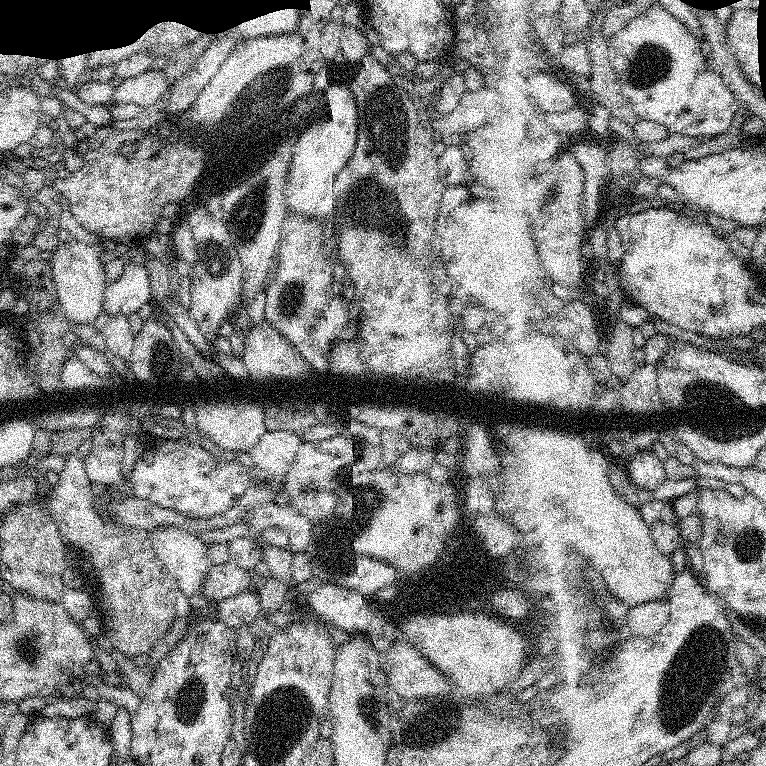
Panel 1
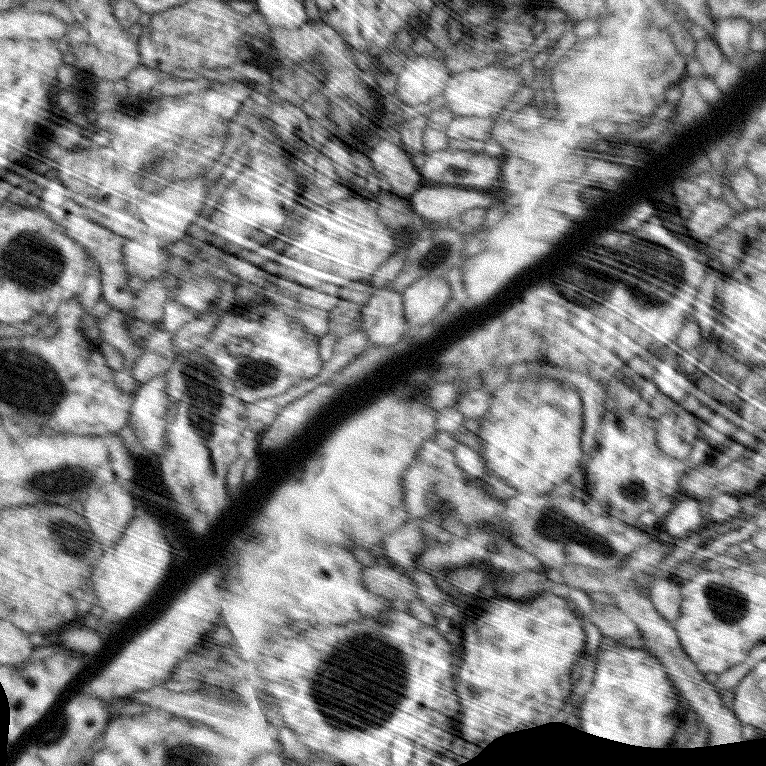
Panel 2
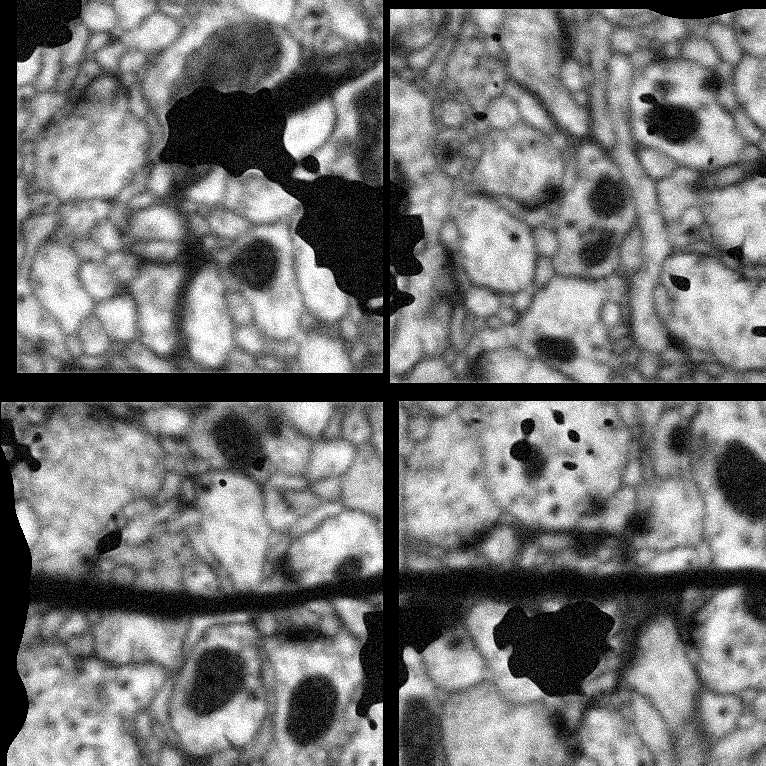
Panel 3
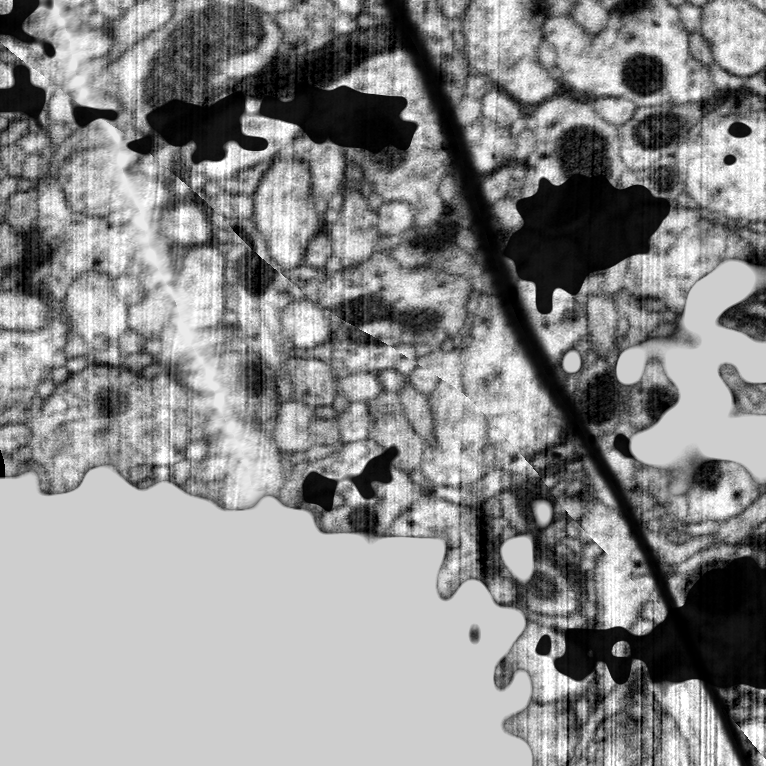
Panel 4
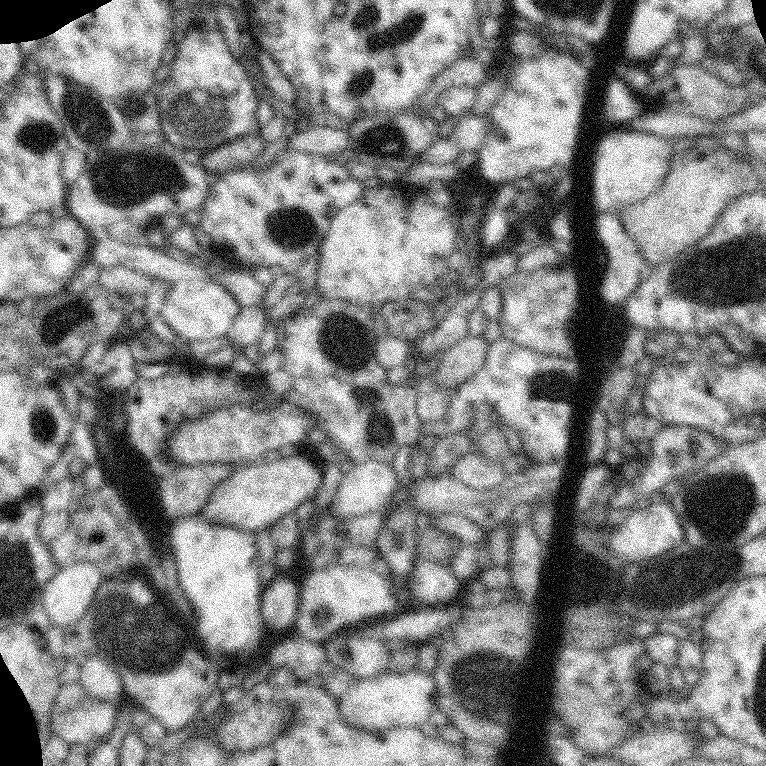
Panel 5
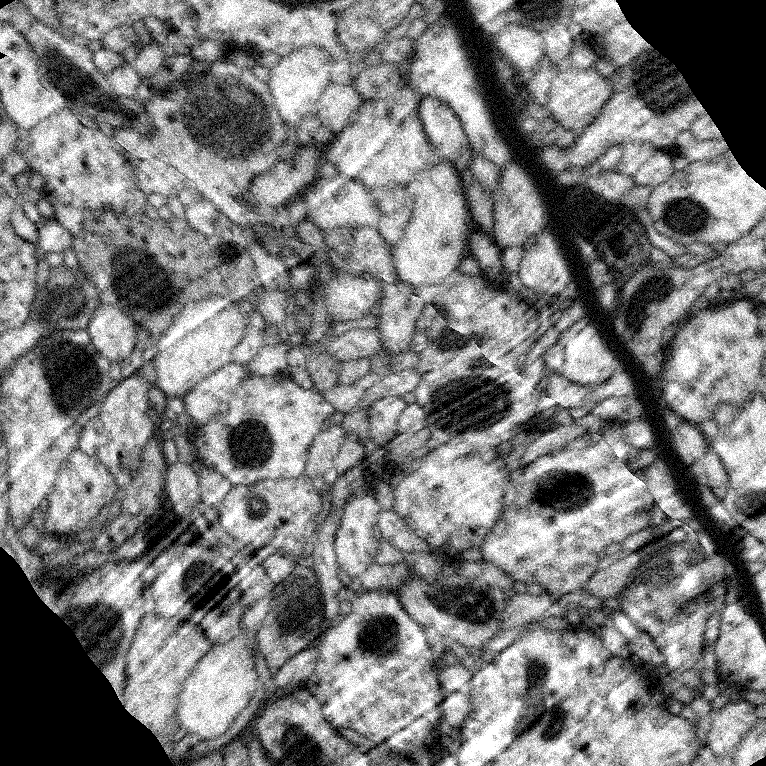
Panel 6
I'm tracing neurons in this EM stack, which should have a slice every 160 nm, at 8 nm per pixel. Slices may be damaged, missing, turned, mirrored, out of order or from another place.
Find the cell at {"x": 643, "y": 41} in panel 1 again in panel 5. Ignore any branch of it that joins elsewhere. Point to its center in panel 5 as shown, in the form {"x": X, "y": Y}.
{"x": 15, "y": 149}

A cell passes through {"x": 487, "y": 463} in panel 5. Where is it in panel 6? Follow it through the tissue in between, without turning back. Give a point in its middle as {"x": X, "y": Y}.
{"x": 360, "y": 344}

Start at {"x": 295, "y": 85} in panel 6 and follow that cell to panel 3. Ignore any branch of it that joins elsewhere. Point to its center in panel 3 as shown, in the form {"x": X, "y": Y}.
{"x": 54, "y": 281}

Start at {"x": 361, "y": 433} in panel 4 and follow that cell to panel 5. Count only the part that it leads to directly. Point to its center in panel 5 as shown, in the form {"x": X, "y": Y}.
{"x": 458, "y": 418}

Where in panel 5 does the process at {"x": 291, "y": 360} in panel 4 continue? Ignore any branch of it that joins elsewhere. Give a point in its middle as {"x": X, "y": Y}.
{"x": 440, "y": 458}

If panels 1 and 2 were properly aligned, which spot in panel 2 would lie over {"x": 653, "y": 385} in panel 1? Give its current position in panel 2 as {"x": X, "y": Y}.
{"x": 394, "y": 618}

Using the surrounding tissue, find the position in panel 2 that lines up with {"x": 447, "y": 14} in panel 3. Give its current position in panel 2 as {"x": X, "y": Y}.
{"x": 762, "y": 361}

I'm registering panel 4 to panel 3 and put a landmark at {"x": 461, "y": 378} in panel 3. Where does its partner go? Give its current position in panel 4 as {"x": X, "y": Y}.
{"x": 459, "y": 316}

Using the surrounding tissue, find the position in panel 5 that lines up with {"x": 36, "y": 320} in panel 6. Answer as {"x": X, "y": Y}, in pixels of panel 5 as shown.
{"x": 732, "y": 572}

